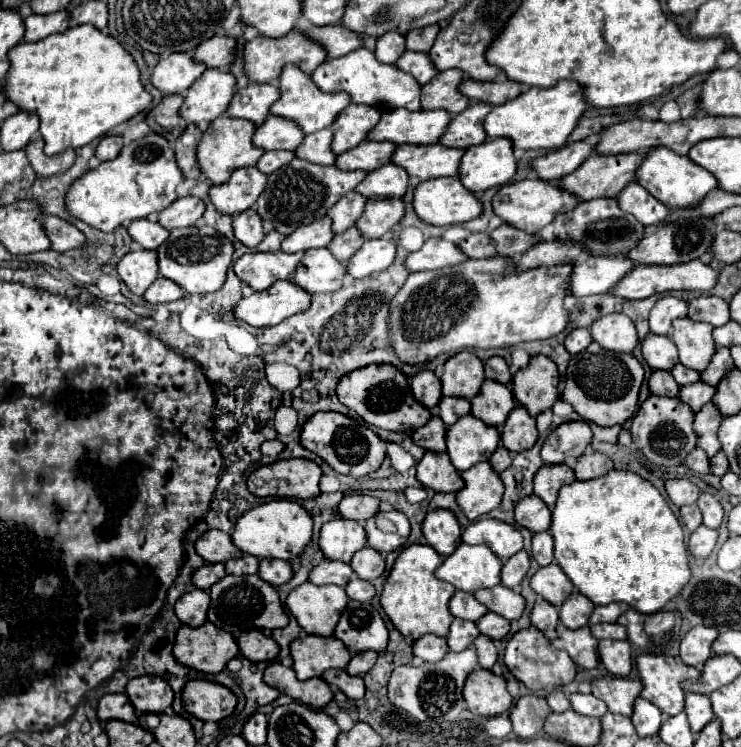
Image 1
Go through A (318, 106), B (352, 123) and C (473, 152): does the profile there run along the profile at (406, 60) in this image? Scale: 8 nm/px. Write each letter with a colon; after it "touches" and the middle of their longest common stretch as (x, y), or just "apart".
A: apart
B: apart
C: apart

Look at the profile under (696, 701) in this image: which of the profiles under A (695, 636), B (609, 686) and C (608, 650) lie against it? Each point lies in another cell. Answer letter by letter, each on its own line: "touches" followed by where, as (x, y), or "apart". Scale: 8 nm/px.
A: apart
B: apart
C: apart

